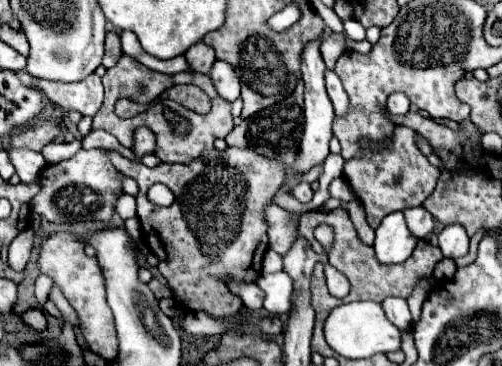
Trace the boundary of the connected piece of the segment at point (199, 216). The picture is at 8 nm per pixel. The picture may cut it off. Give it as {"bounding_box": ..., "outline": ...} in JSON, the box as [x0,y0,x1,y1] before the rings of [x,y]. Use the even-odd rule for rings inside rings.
{"bounding_box":[110,148,286,318],"outline":[[[212,148],[202,152],[202,156],[198,156],[198,160],[192,160],[190,164],[160,164],[156,168],[148,168],[144,164],[132,162],[122,154],[118,154],[116,150],[110,150],[110,160],[114,162],[114,168],[118,172],[138,182],[140,192],[136,194],[136,208],[138,208],[138,218],[144,232],[142,240],[144,244],[148,244],[152,254],[158,256],[160,260],[158,272],[166,278],[168,286],[176,292],[180,304],[186,310],[202,310],[214,318],[230,318],[238,314],[242,304],[226,288],[222,278],[234,276],[236,280],[248,282],[260,276],[264,252],[268,250],[268,234],[266,234],[268,222],[264,216],[264,208],[272,204],[272,198],[276,196],[280,184],[284,182],[286,166],[242,148],[226,148],[224,152],[218,152]],[[156,182],[172,190],[174,194],[172,206],[162,208],[148,202],[146,192]]]}

